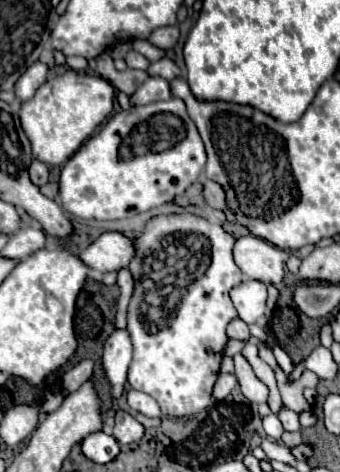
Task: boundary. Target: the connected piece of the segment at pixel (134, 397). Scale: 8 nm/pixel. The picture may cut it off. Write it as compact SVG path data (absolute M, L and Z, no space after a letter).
M129 389L125 397L127 397L129 407L135 409L135 411L139 411L139 413L143 413L147 417L159 417L161 415L157 401L153 397L149 397L149 395L145 395L141 391L135 391L135 389Z

